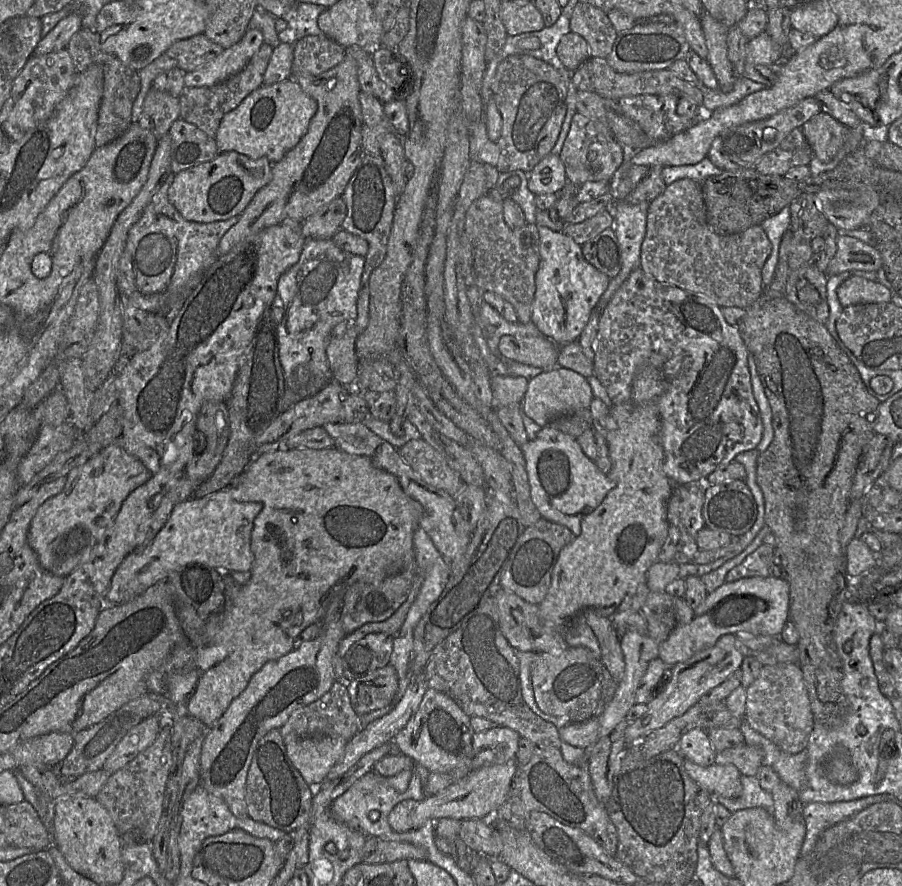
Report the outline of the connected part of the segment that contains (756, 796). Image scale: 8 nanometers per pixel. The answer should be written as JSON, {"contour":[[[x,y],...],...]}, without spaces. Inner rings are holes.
{"contour":[[[741,775],[743,791],[740,797],[735,799],[722,796],[712,796],[715,803],[722,804],[730,813],[749,808],[763,808],[773,815],[773,797],[771,792],[763,790],[756,776]]]}

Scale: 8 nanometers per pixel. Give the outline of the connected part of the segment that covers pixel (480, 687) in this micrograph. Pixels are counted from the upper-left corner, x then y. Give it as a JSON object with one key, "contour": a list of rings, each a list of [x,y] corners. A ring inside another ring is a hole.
{"contour":[[[495,585],[487,601],[475,610],[471,616],[446,639],[438,644],[430,654],[423,673],[428,688],[450,696],[469,717],[482,717],[516,731],[532,745],[532,756],[525,765],[518,765],[510,789],[495,811],[496,823],[504,823],[520,830],[527,830],[527,822],[532,812],[543,812],[560,823],[578,828],[591,836],[609,855],[615,856],[618,847],[618,834],[615,825],[608,816],[605,804],[601,803],[594,791],[587,764],[570,764],[561,754],[561,739],[558,729],[551,722],[536,715],[522,697],[519,677],[519,659],[515,649],[503,635],[499,625],[496,595],[501,585]]]}

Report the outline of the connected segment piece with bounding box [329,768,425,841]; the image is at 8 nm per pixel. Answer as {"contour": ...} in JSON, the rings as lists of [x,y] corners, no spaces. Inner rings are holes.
{"contour":[[[415,768],[410,769],[412,776],[407,789],[404,792],[398,792],[392,787],[381,787],[373,791],[364,791],[351,786],[346,792],[337,797],[330,805],[330,814],[339,822],[348,827],[362,832],[365,836],[373,836],[383,840],[400,841],[400,832],[394,831],[389,822],[388,816],[392,809],[404,800],[422,800],[424,793],[420,777]],[[371,811],[379,811],[380,816],[376,821],[369,819]]]}

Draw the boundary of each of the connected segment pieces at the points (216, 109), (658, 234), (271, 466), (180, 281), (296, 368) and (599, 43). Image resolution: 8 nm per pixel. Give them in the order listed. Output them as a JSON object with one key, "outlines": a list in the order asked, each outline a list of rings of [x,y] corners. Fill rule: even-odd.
{"outlines":[[[[263,42],[245,67],[228,79],[212,86],[188,87],[184,85],[179,97],[180,118],[215,138],[222,117],[235,109],[248,94],[263,84],[263,75],[272,51],[273,47]]],[[[683,178],[668,185],[664,192],[649,203],[646,234],[641,245],[640,266],[654,280],[701,295],[719,307],[747,309],[764,292],[761,269],[771,253],[771,243],[761,224],[744,231],[719,235],[708,225],[701,183]]],[[[337,448],[321,450],[278,449],[260,455],[252,460],[244,472],[229,487],[232,497],[238,502],[256,502],[262,504],[262,510],[253,522],[251,533],[251,551],[254,561],[251,568],[251,577],[248,583],[242,585],[236,595],[230,596],[222,610],[209,616],[203,629],[202,645],[192,646],[184,637],[181,645],[177,645],[164,664],[164,679],[167,688],[164,696],[168,697],[178,708],[184,708],[192,717],[200,720],[206,727],[212,727],[224,714],[230,703],[246,688],[251,677],[267,662],[276,660],[290,653],[295,648],[301,632],[308,626],[317,623],[325,613],[330,598],[335,592],[345,592],[355,582],[379,583],[386,576],[396,573],[407,566],[413,566],[415,549],[414,533],[419,528],[419,521],[423,515],[422,506],[407,496],[402,490],[397,478],[373,465],[366,456],[352,455]]],[[[170,174],[146,206],[140,219],[131,227],[117,269],[117,290],[129,296],[138,291],[142,297],[180,292],[186,298],[201,282],[205,271],[217,260],[217,247],[224,234],[240,216],[210,223],[184,219],[169,202],[167,191],[174,180]]],[[[332,238],[305,240],[299,260],[282,274],[278,280],[277,300],[283,305],[282,321],[276,325],[279,340],[279,360],[284,375],[283,410],[303,399],[319,393],[331,380],[326,347],[332,329],[340,322],[353,323],[357,317],[357,298],[365,257],[346,253]]],[[[580,1],[573,9],[570,30],[585,39],[590,57],[600,58],[606,58],[609,55],[618,34],[606,12]]]]}

